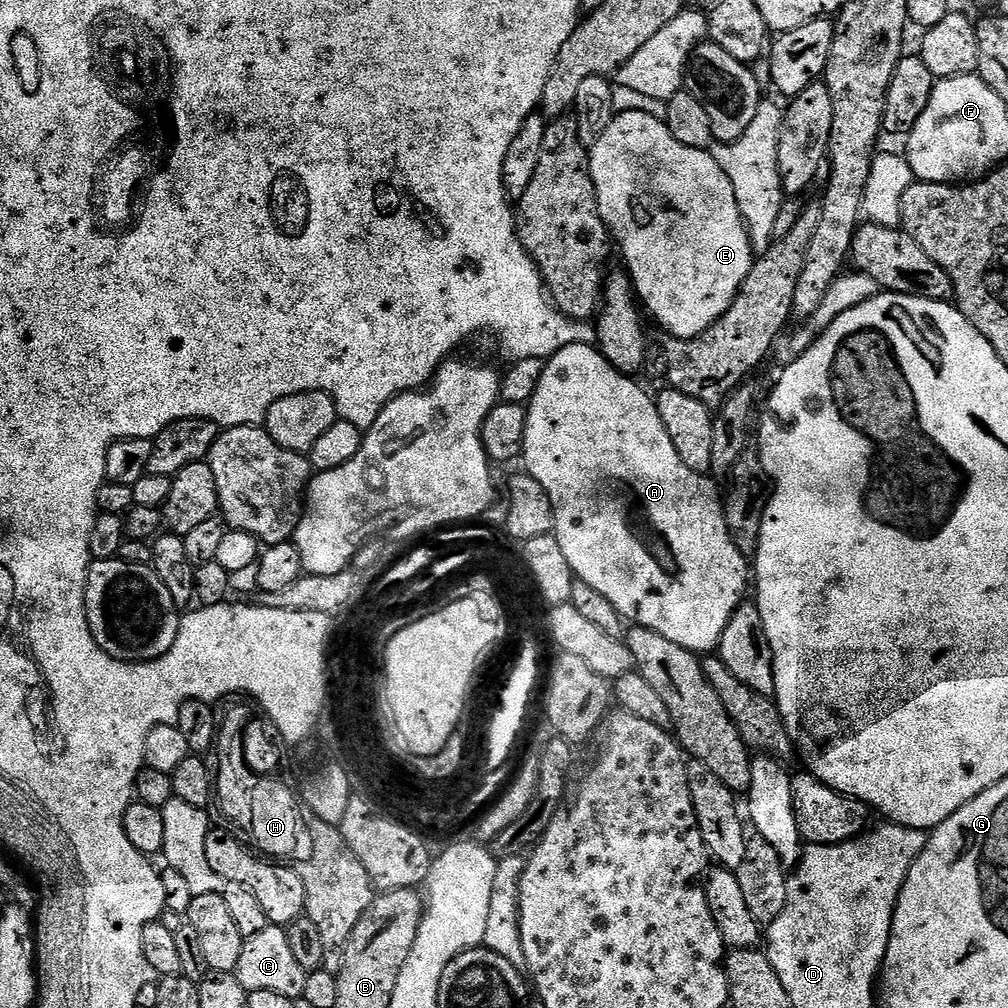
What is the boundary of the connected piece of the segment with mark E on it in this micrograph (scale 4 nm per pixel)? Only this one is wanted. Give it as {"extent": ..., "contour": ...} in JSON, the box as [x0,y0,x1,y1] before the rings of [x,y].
{"extent":[590,111,754,340],"contour":[[[621,111],[610,122],[610,126],[606,126],[602,138],[598,138],[598,142],[590,146],[590,174],[594,178],[600,216],[609,230],[615,247],[617,244],[621,254],[624,255],[625,266],[623,267],[632,281],[639,303],[643,305],[646,312],[648,307],[649,314],[665,328],[665,333],[668,336],[677,336],[680,340],[700,336],[710,326],[714,326],[714,322],[718,322],[718,318],[726,314],[726,310],[730,310],[734,298],[740,292],[742,282],[746,282],[754,263],[754,253],[752,239],[748,237],[748,227],[744,225],[744,219],[738,210],[738,198],[734,198],[734,186],[730,186],[730,178],[726,178],[722,166],[714,162],[711,151],[694,146],[682,146],[682,142],[678,142],[678,138],[670,134],[667,124],[663,120],[651,117],[650,114]]]}

